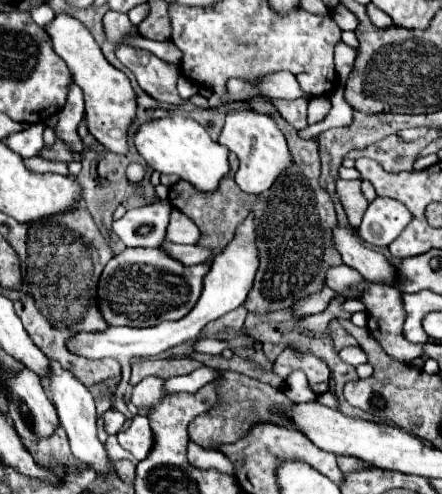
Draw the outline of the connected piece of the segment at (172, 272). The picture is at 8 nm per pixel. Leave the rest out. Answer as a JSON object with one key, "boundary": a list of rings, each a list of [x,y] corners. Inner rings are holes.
{"boundary":[[[124,249],[120,255],[114,255],[98,281],[98,311],[106,319],[108,325],[128,325],[128,327],[154,327],[162,321],[178,321],[186,317],[190,309],[196,305],[202,291],[202,277],[210,269],[210,263],[200,263],[192,267],[184,267],[180,261],[170,259],[160,249]]]}

